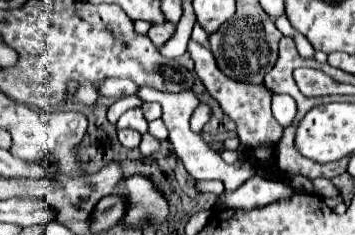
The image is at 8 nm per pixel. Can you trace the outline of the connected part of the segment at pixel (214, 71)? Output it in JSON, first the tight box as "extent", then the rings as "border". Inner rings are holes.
{"extent":[187,39,283,151],"border":[[[189,39],[187,51],[189,51],[191,59],[195,61],[195,73],[201,77],[201,81],[207,87],[207,91],[211,93],[211,97],[217,99],[221,109],[235,121],[237,137],[239,137],[241,145],[249,147],[251,151],[255,151],[257,147],[275,149],[279,139],[281,139],[281,135],[283,135],[283,127],[271,115],[271,101],[269,101],[267,89],[263,85],[247,85],[247,83],[239,83],[239,81],[233,81],[233,79],[225,77],[219,71],[211,51],[205,45],[201,45],[201,43],[193,41],[193,39]]]}

